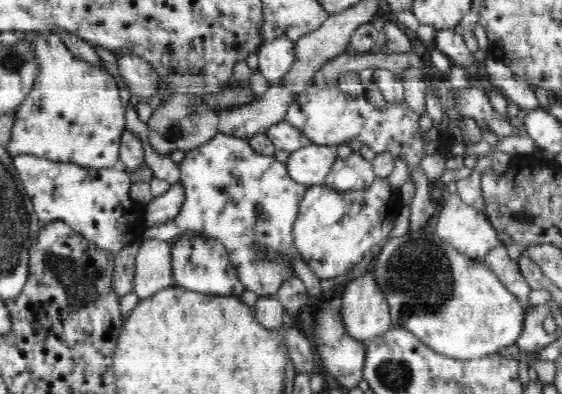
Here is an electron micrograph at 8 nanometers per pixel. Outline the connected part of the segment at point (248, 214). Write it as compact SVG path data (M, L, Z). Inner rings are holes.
M217 133L209 142L186 153L186 157L178 165L181 170L179 182L185 190L182 211L173 220L148 227L141 239L157 238L170 242L195 233L215 238L225 246L238 278L247 290L255 292L259 297L276 295L284 279L294 276L291 262L302 259L294 246L291 232L307 186L292 179L286 165L273 155L259 154L250 147L247 140L222 133Z

